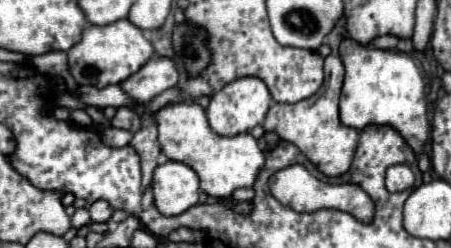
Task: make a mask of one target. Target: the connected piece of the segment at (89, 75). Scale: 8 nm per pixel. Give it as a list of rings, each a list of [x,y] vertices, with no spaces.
[[[121,19],[103,27],[99,25],[85,27],[81,41],[67,51],[67,57],[69,73],[75,77],[79,85],[107,87],[121,83],[129,75],[137,73],[153,57],[153,45],[147,41],[139,27],[135,27],[129,19]]]

